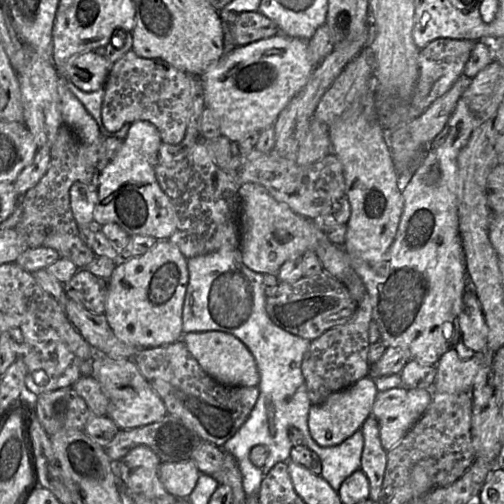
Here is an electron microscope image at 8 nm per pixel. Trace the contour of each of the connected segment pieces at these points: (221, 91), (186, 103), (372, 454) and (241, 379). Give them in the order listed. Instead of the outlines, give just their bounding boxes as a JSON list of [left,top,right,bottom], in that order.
[[201,33,315,142],[101,50,195,144],[360,415,387,502],[181,331,260,386]]

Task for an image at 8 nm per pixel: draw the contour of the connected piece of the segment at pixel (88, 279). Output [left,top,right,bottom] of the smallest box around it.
[64,269,108,313]

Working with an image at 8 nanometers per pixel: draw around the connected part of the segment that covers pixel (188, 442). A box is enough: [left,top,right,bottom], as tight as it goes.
[105,413,200,462]

